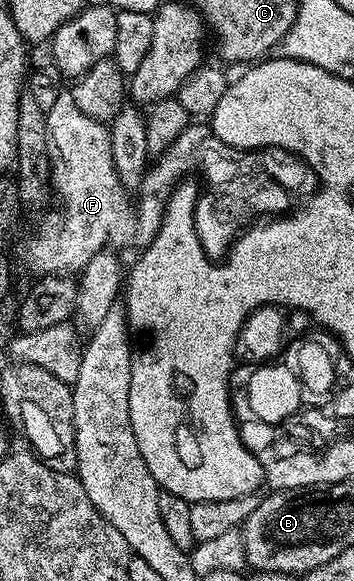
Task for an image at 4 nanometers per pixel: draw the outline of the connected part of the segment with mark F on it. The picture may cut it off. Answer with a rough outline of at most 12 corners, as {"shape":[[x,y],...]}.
{"shape":[[48,112],[60,208],[24,243],[33,276],[83,271],[136,235],[109,128]]}

